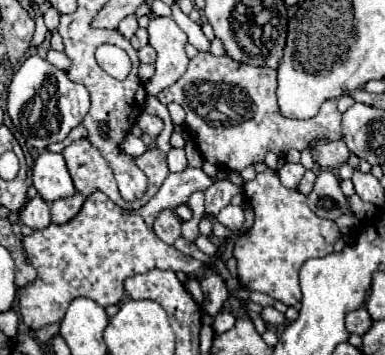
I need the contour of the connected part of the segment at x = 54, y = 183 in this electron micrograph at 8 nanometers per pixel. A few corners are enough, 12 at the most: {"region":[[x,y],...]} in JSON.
{"region":[[43,151],[33,187],[53,203],[75,193],[61,153]]}

